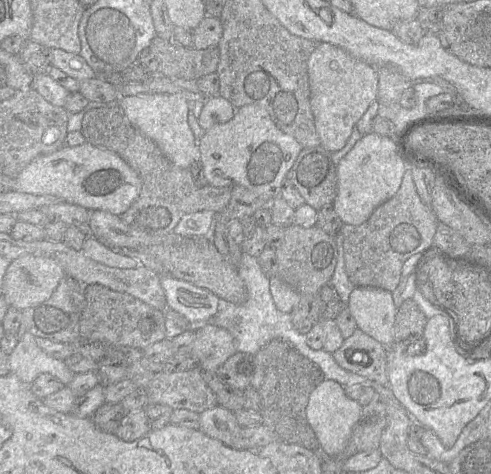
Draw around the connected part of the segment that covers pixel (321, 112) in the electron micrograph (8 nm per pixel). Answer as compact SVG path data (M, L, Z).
M328 42L320 43L308 59L310 106L322 145L329 152L341 150L356 123L370 104L377 100L377 69Z

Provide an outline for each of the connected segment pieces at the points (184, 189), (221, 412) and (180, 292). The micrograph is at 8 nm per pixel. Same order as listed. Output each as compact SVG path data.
M118 101L87 111L80 132L87 143L118 154L139 176L141 190L137 199L120 215L127 225L151 234L174 233L180 219L190 213L210 210L221 212L231 198L231 187L198 185L188 168L180 168L168 160L156 144L133 126Z
M217 405L201 412L199 421L199 430L205 435L228 447L234 447L234 438L241 430L234 412Z
M161 274L167 309L182 315L191 325L209 323L217 313L219 301L215 294L169 274Z

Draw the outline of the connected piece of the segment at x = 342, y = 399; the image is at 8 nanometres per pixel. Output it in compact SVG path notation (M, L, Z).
M325 380L310 394L306 407L306 418L322 450L330 457L338 457L345 450L361 412L362 406L347 396L342 385L334 380Z

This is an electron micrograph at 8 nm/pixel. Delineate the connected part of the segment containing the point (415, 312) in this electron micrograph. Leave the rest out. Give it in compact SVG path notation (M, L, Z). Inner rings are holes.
M413 298L405 300L396 311L393 326L395 342L408 340L406 351L408 354L419 354L425 347L423 332L427 318ZM421 341L421 346L420 346ZM413 343L413 348L409 344Z

